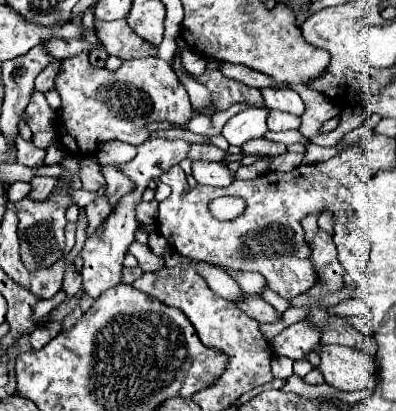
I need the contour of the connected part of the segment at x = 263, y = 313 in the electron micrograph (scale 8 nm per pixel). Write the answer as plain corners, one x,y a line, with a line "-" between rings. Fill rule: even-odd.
247,295
245,301
237,303
249,317
257,319
259,323
275,323
281,319
281,313
271,307
265,299
261,299
259,295

